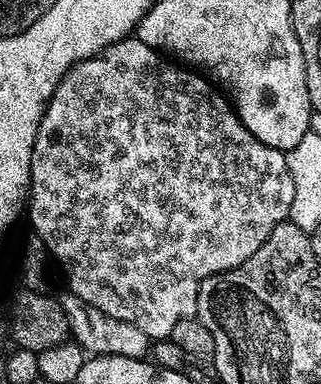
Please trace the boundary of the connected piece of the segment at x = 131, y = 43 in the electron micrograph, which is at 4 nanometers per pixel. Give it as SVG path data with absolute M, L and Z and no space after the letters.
M126 38L114 44L108 44L99 54L95 54L74 66L59 82L55 94L49 100L49 105L45 107L45 113L39 122L39 130L35 134L35 146L31 150L27 220L29 216L30 222L33 223L32 231L45 243L45 250L55 261L56 267L57 264L61 267L61 272L65 275L66 282L69 283L67 285L68 291L75 293L83 302L103 310L103 314L111 314L111 318L119 318L123 322L131 322L135 326L139 326L139 330L143 330L143 334L147 334L151 338L169 338L172 337L175 330L175 322L196 317L197 295L201 289L202 282L215 274L226 272L243 262L247 262L247 258L251 258L251 254L255 254L255 250L259 250L259 246L263 246L267 234L271 234L271 230L275 230L275 226L286 223L289 220L291 202L294 198L295 182L291 182L291 170L289 169L286 153L280 152L278 148L272 148L263 142L259 142L259 138L255 138L255 134L251 134L251 130L247 130L247 126L243 126L243 122L237 117L237 113L233 111L232 103L204 75L198 74L196 71L190 70L188 67L174 62L172 59L166 58L151 46L147 46L142 40Z

